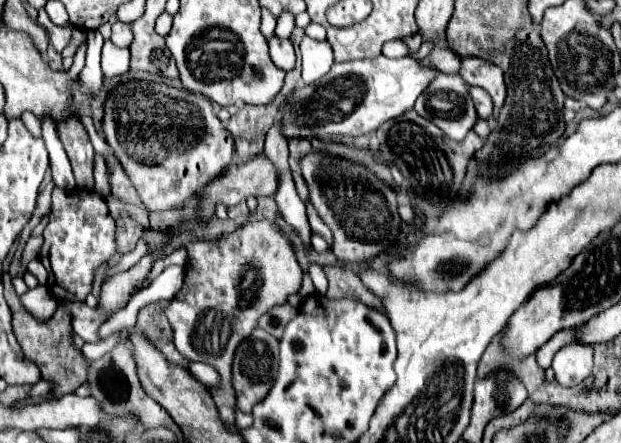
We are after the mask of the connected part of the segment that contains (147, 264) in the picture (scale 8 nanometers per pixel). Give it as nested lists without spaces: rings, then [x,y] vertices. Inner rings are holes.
[[[146,255],[146,257],[142,257],[132,269],[124,271],[124,273],[112,275],[112,277],[102,285],[100,305],[110,307],[110,309],[116,309],[124,299],[128,299],[128,295],[134,291],[136,283],[138,283],[140,279],[144,279],[150,269],[152,269],[152,259]]]

